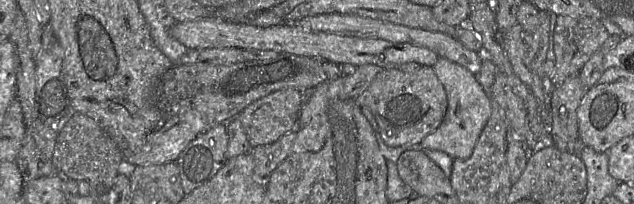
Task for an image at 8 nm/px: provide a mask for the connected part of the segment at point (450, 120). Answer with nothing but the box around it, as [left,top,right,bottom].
[420,58,492,159]

